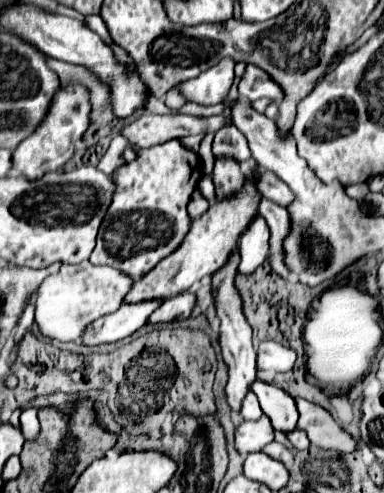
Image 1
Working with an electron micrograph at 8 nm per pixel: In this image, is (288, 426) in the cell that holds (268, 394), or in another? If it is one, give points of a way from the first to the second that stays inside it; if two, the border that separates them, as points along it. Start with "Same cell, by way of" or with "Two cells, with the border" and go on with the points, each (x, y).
Same cell, by way of (287, 426)

